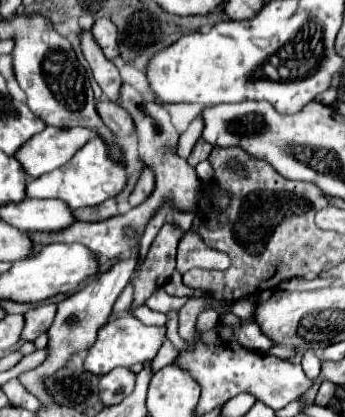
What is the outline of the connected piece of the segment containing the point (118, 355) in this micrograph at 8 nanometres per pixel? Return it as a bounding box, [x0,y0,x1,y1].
[85,315,167,375]

